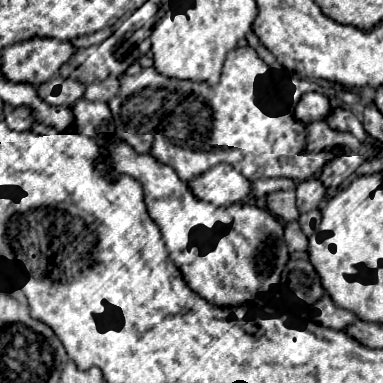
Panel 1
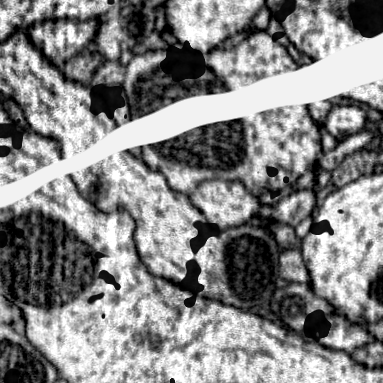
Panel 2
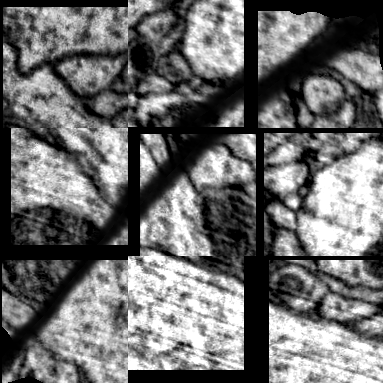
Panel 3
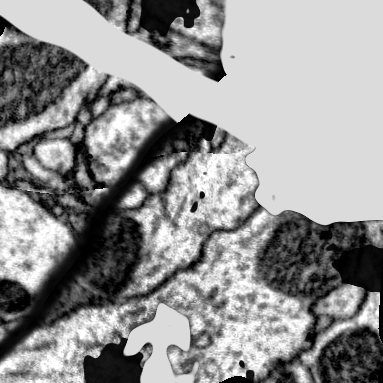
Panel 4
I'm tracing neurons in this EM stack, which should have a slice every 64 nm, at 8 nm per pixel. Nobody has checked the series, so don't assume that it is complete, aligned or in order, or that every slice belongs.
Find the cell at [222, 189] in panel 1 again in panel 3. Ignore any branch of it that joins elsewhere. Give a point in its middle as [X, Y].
[207, 165]

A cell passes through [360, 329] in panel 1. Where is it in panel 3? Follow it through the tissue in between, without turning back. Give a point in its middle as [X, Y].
[381, 326]

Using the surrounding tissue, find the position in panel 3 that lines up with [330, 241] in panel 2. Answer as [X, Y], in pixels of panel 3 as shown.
[324, 221]

